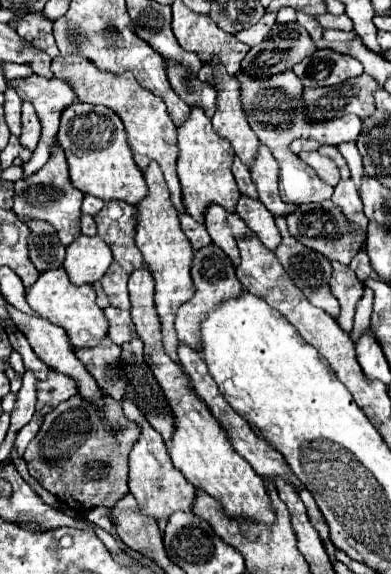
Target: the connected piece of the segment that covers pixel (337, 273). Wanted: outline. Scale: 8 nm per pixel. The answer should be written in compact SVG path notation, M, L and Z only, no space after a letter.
M331 262L333 264L333 278L331 278L331 292L341 304L341 314L337 318L339 326L345 332L351 332L353 328L353 314L355 314L355 304L363 296L363 284L357 280L351 268Z

